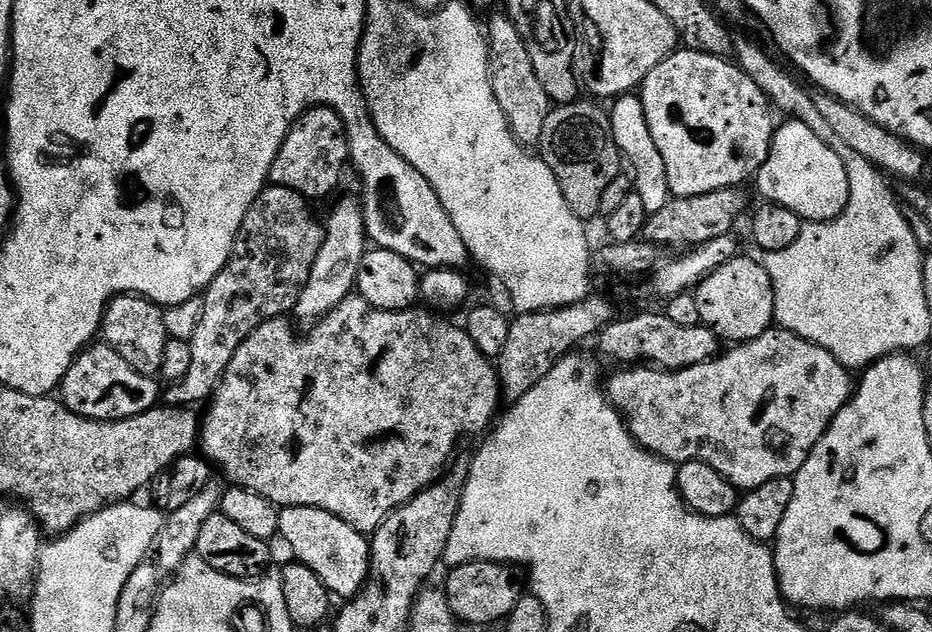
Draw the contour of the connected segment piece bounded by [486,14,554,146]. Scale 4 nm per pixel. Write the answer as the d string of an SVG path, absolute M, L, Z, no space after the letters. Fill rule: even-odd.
M500 14L486 24L486 39L488 77L498 106L502 106L502 114L506 114L508 125L512 127L512 133L521 144L539 145L542 126L546 126L546 118L552 113L554 105L546 90L542 90L542 82L538 82L538 74L534 74L534 62L530 62L528 42L507 14Z

